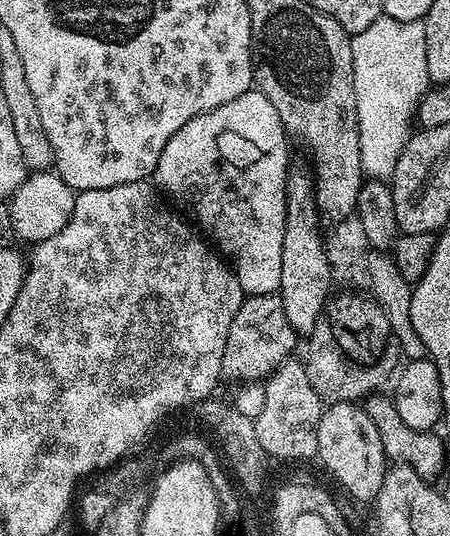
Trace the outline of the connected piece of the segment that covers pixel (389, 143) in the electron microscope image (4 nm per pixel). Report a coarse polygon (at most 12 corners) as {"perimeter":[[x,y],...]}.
{"perimeter":[[421,22],[351,38],[363,176],[389,180],[428,90]]}

